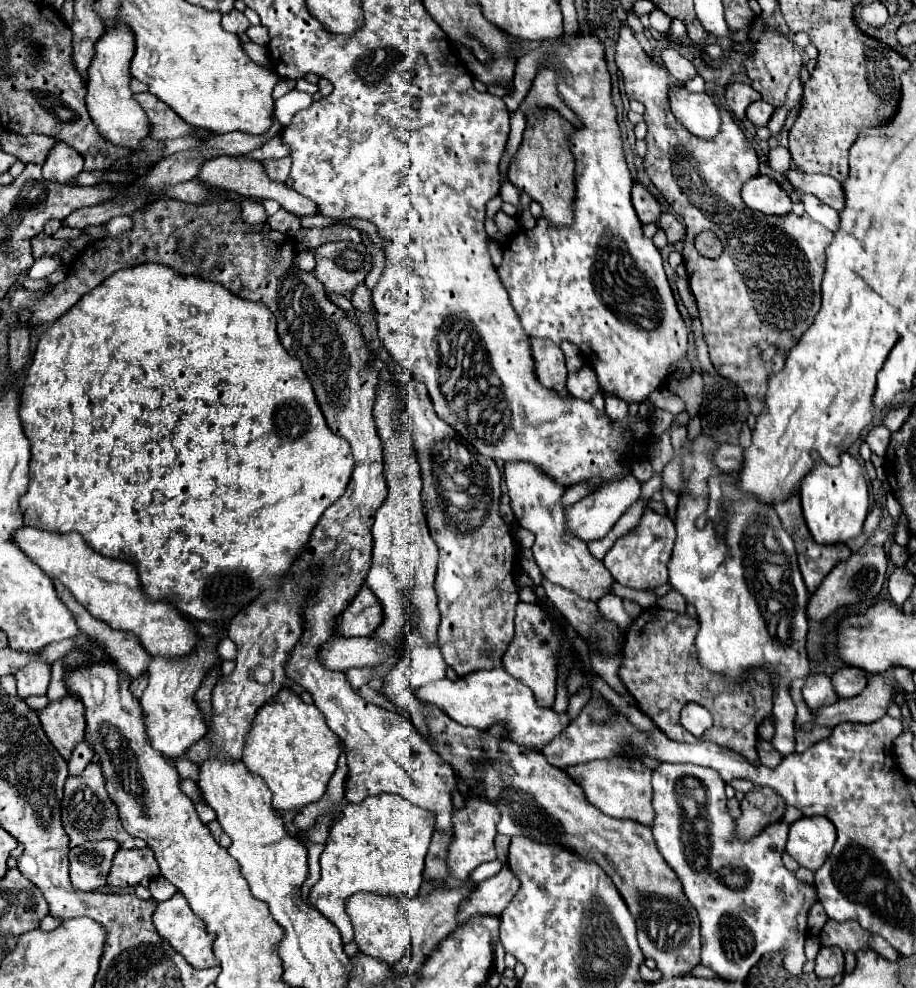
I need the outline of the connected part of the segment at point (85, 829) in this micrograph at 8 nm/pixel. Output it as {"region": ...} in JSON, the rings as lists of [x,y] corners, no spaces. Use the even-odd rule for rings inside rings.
{"region":[[[89,762],[81,776],[69,776],[65,782],[65,798],[63,798],[63,828],[71,840],[71,846],[79,846],[87,840],[99,840],[99,838],[113,838],[119,842],[121,848],[145,848],[147,844],[131,834],[121,824],[121,818],[117,816],[115,804],[111,802],[107,788],[105,788],[105,776],[101,772],[101,766],[97,762]]]}

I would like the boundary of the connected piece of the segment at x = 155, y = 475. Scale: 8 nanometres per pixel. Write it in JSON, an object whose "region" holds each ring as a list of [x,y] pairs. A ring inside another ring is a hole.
{"region":[[[139,264],[139,266],[131,266],[131,268],[123,268],[115,274],[111,274],[107,280],[103,280],[97,288],[93,288],[91,292],[87,292],[73,308],[69,308],[41,338],[37,344],[37,350],[33,354],[33,362],[27,370],[27,378],[25,378],[25,386],[23,386],[23,394],[21,394],[21,422],[23,422],[23,430],[25,436],[31,442],[31,470],[29,470],[29,490],[27,494],[21,496],[21,512],[25,518],[25,526],[33,526],[33,528],[41,528],[41,530],[49,530],[49,532],[79,532],[85,542],[99,554],[109,556],[109,558],[117,558],[123,562],[129,562],[137,568],[141,584],[143,584],[143,594],[149,600],[167,600],[171,602],[181,614],[203,620],[203,622],[213,622],[213,624],[229,624],[229,620],[233,618],[233,614],[237,614],[243,606],[247,606],[251,600],[257,598],[257,594],[263,588],[275,588],[279,576],[283,576],[293,562],[299,558],[301,550],[305,548],[305,544],[311,538],[313,528],[317,526],[321,514],[335,502],[339,500],[339,496],[343,494],[343,490],[347,488],[351,470],[353,470],[353,454],[351,448],[347,446],[347,442],[343,438],[339,438],[337,434],[333,434],[319,410],[319,404],[315,400],[313,388],[309,378],[305,376],[301,362],[297,358],[293,358],[291,354],[283,352],[283,346],[279,342],[279,336],[275,332],[275,318],[271,314],[271,310],[267,310],[267,306],[259,304],[259,302],[251,302],[251,300],[243,300],[243,298],[235,298],[235,294],[231,294],[227,288],[223,288],[221,284],[215,282],[207,282],[201,280],[197,276],[181,276],[175,270],[171,270],[169,266],[163,264]]]}

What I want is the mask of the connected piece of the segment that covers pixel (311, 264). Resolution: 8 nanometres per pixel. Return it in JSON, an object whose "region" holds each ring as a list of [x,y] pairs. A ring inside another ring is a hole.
{"region":[[[303,250],[303,252],[299,252],[297,258],[295,258],[295,264],[297,264],[297,268],[311,272],[311,270],[315,268],[315,256],[313,256],[313,250]]]}

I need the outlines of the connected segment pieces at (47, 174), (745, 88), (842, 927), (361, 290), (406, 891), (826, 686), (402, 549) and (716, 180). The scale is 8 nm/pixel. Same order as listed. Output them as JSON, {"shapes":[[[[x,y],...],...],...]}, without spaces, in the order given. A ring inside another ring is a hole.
{"shapes":[[[[59,142],[47,156],[47,162],[43,164],[43,178],[49,182],[73,184],[81,170],[83,170],[83,156],[71,150],[71,146]]],[[[731,82],[731,84],[727,84],[724,97],[726,105],[731,108],[731,112],[739,120],[745,118],[745,110],[747,110],[747,106],[751,102],[761,100],[759,92],[751,84],[743,84],[743,82]]],[[[829,920],[823,926],[819,938],[821,938],[823,946],[837,946],[843,952],[857,952],[857,950],[869,948],[871,932],[863,930],[859,926],[859,922],[835,922],[835,920]]],[[[359,284],[353,292],[353,298],[351,298],[351,304],[363,312],[367,310],[373,310],[373,300],[371,300],[371,290],[365,288],[365,284]]],[[[377,794],[359,804],[345,804],[343,818],[331,826],[321,854],[321,880],[309,892],[309,902],[339,928],[343,944],[353,940],[353,926],[345,912],[349,896],[363,890],[383,896],[417,896],[433,828],[435,816],[399,794]]],[[[825,674],[807,676],[805,686],[803,686],[803,698],[811,710],[823,708],[827,704],[835,704],[839,700],[839,696],[833,690],[831,678]]],[[[381,380],[375,392],[373,416],[375,416],[379,438],[383,442],[385,480],[387,480],[389,492],[385,502],[379,506],[375,514],[375,524],[371,528],[373,566],[369,570],[365,584],[379,596],[385,610],[385,620],[375,632],[375,636],[379,636],[385,642],[393,642],[393,646],[399,650],[399,656],[403,654],[399,646],[399,630],[403,630],[403,622],[407,622],[407,606],[403,598],[405,590],[411,594],[413,606],[419,614],[419,626],[423,626],[423,632],[429,638],[437,638],[437,626],[439,626],[437,594],[433,588],[435,572],[437,572],[437,546],[427,528],[421,499],[422,479],[419,474],[419,462],[413,440],[409,436],[407,422],[403,422],[403,410],[405,410],[405,402],[399,396],[399,390],[391,382]]],[[[623,24],[619,32],[615,62],[623,74],[627,96],[645,106],[645,124],[647,124],[647,138],[645,138],[647,156],[643,160],[645,170],[655,188],[661,192],[661,196],[683,218],[683,224],[687,228],[683,260],[689,272],[691,292],[695,296],[699,316],[703,322],[703,334],[709,346],[711,362],[721,376],[725,376],[745,392],[749,408],[757,416],[763,412],[763,398],[769,374],[779,372],[783,368],[789,348],[799,342],[799,338],[807,332],[807,328],[813,324],[819,312],[821,280],[827,260],[825,248],[833,242],[833,234],[819,222],[811,220],[807,214],[795,216],[793,212],[789,212],[785,216],[765,216],[765,214],[755,214],[753,210],[747,210],[747,206],[743,206],[743,200],[739,196],[741,186],[759,172],[759,158],[751,142],[745,138],[743,130],[725,108],[723,108],[723,130],[719,132],[719,138],[713,140],[695,138],[687,128],[683,128],[683,124],[673,116],[669,108],[671,82],[667,70],[655,64],[645,54],[641,44],[633,36],[633,30],[627,24]],[[703,230],[713,230],[717,238],[723,242],[723,254],[717,260],[701,256],[693,246],[695,234]]]]}

